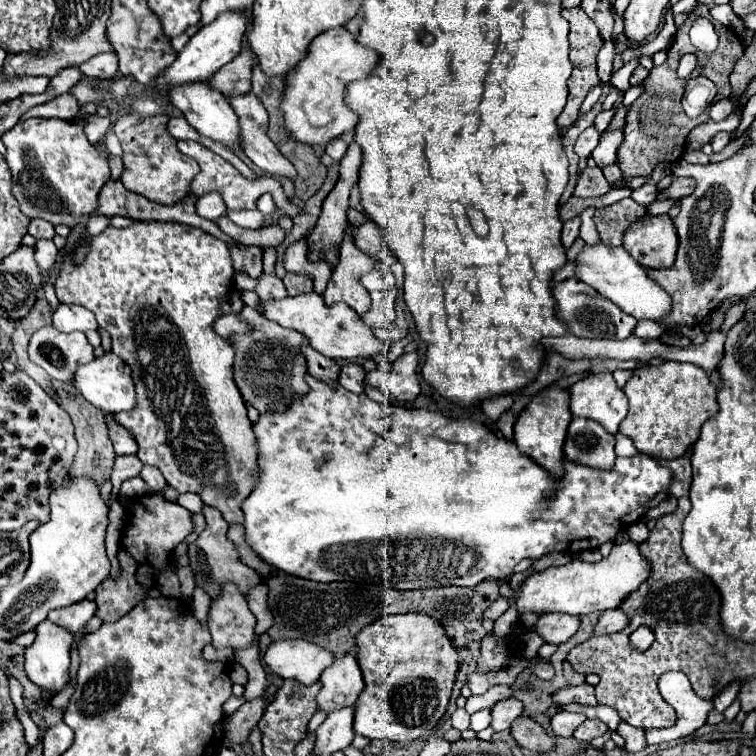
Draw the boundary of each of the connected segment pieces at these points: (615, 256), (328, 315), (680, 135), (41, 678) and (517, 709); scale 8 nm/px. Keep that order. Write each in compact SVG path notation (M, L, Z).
M603 241L595 245L585 243L575 263L575 277L583 279L587 285L597 289L603 297L613 301L619 309L633 315L635 319L657 321L671 311L671 297L645 275L645 269L625 249L611 247Z
M315 291L295 295L295 297L283 297L271 303L261 301L261 311L265 319L277 321L281 327L295 329L303 333L309 339L309 345L319 351L321 355L329 359L367 359L375 357L379 353L385 353L393 341L381 341L377 335L371 331L371 327L363 321L361 315L355 315L347 303L333 303L325 305L323 297Z
M683 27L675 35L673 47L667 51L667 61L659 67L653 67L645 81L641 83L643 93L633 101L625 115L625 141L617 153L617 165L623 177L649 177L659 163L677 163L685 153L685 141L689 131L707 119L689 119L681 107L681 97L685 91L685 81L677 77L679 59L685 53L697 53L689 43L689 29Z
M49 619L35 627L35 643L25 649L25 673L37 687L57 693L67 685L73 637Z
M509 697L505 701L495 703L491 707L491 711L493 711L493 723L491 723L491 727L493 727L493 731L509 729L511 723L523 713L523 707L525 705L519 699L515 699L515 697Z

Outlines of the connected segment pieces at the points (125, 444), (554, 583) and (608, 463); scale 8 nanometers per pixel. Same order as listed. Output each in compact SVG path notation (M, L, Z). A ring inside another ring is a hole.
M105 415L105 421L107 421L107 427L109 427L109 437L113 441L115 455L137 453L135 437L129 435L129 431L125 427L119 427L119 423L115 423L115 417L113 415Z
M625 541L625 543L615 543L611 549L611 555L601 559L599 563L585 563L581 559L573 559L571 563L563 565L563 567L549 567L541 573L533 573L529 579L523 581L521 585L521 593L515 595L515 591L509 589L507 583L501 585L501 595L509 597L511 603L517 603L519 611L533 611L533 613L569 613L569 615L587 615L593 611L607 611L607 609L617 609L619 603L623 603L623 599L627 597L627 593L631 593L635 587L639 587L639 583L645 583L651 575L651 565L647 563L647 559L643 559L643 555L639 555L639 547L633 541Z
M573 417L565 437L565 459L595 469L611 469L615 463L615 437L597 421Z

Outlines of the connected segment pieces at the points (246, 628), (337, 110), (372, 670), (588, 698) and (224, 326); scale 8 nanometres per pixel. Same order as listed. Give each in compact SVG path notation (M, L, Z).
M223 587L223 595L209 605L207 625L213 637L213 647L243 649L249 647L255 635L255 615L235 587Z
M345 27L329 29L317 35L309 45L307 57L287 75L281 111L289 133L301 143L325 147L331 139L339 137L347 129L355 129L359 115L353 113L345 103L347 85L371 75L377 63L379 53L371 47L363 47Z
M423 613L385 615L359 631L355 643L365 681L365 689L355 703L355 733L403 745L431 733L449 705L459 669L457 649L443 627Z
M587 683L577 685L577 687L569 685L569 687L561 689L561 691L557 691L553 697L567 697L567 701L575 701L575 703L581 703L581 705L597 705L595 691Z
M231 313L231 315L223 315L215 321L215 331L217 335L221 337L229 337L231 333L245 333L249 327L239 319L237 313Z

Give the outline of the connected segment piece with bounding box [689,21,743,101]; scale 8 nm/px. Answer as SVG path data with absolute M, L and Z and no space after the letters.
M713 21L713 25L719 35L719 47L711 55L699 57L699 67L695 67L695 71L689 77L703 75L703 77L711 79L717 87L715 99L719 101L719 99L725 99L731 95L729 75L733 73L735 63L743 55L743 47L741 47L739 37L729 27L723 27L719 21Z

